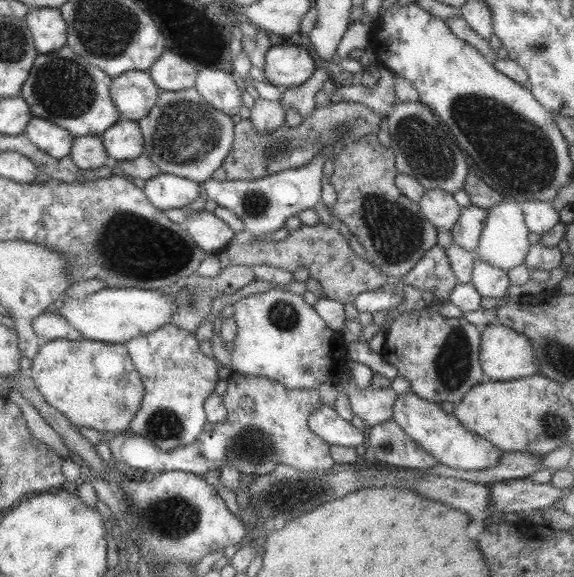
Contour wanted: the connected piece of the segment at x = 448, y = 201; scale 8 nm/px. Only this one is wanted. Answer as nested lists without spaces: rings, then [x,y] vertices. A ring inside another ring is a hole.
[[[427,189],[418,201],[425,219],[438,230],[450,231],[460,214],[460,206],[451,193],[440,189]]]

